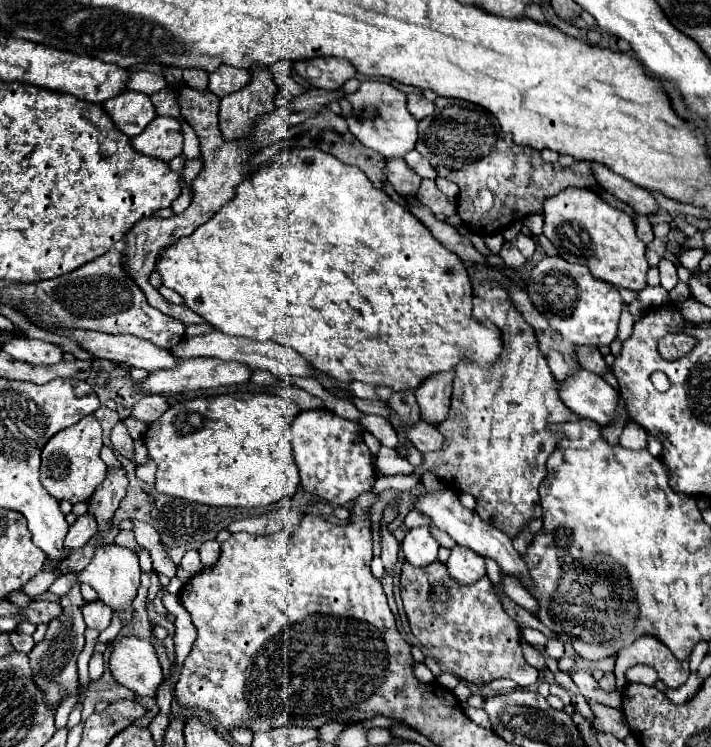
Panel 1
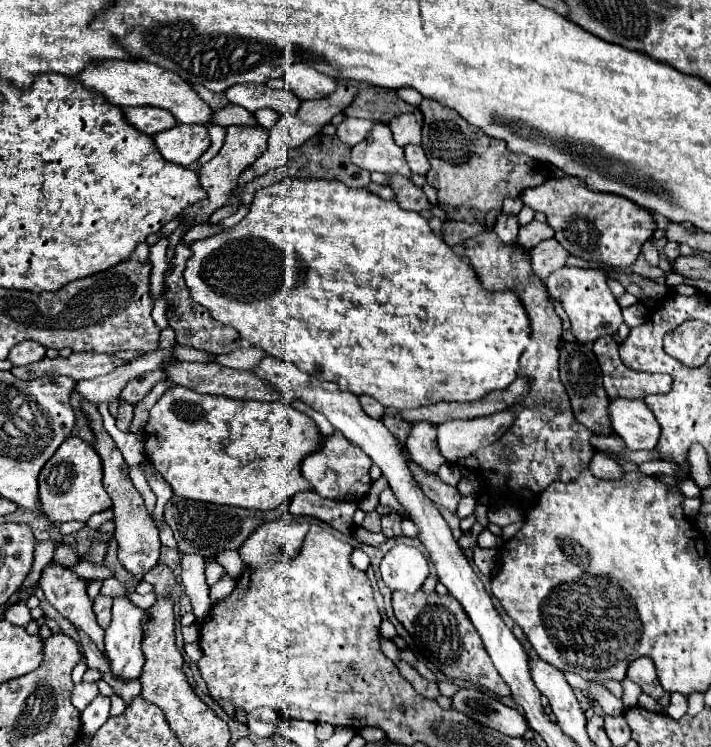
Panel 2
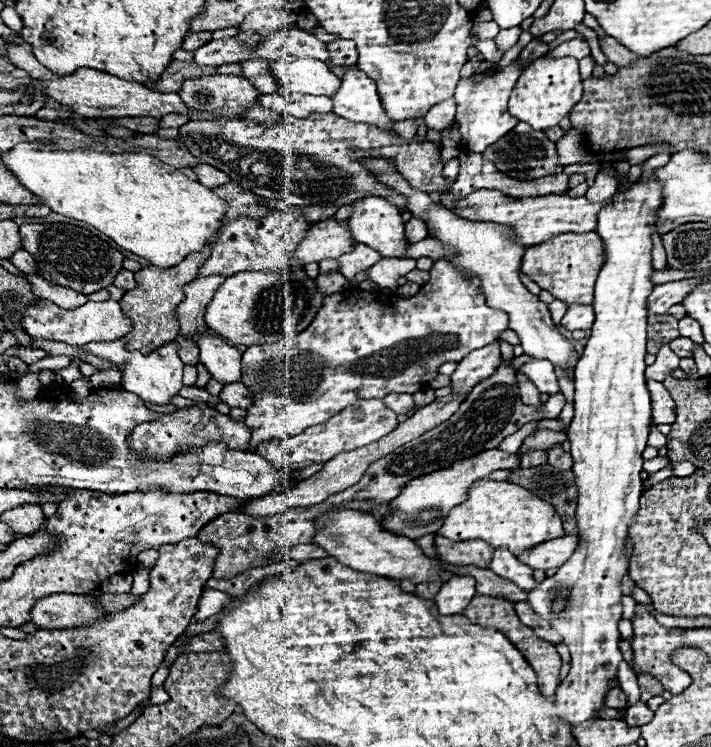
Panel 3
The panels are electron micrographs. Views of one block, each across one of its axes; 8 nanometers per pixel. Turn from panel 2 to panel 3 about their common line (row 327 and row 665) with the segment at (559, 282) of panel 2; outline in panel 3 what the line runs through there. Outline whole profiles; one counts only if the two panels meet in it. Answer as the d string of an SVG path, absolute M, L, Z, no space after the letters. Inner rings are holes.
M642 176L626 190L618 190L611 203L598 212L596 232L604 242L604 264L600 268L594 292L594 314L596 322L592 326L588 344L576 364L574 382L574 418L568 426L568 440L572 444L572 472L576 476L578 506L576 506L576 526L578 526L578 546L574 554L556 570L554 576L546 576L534 590L526 592L526 602L544 620L550 622L564 644L570 650L570 674L562 680L554 694L554 706L560 718L570 726L590 724L598 718L598 710L604 706L604 698L610 690L610 682L616 678L618 666L622 662L622 652L618 648L620 632L618 622L622 620L622 576L628 574L628 554L626 540L630 530L630 520L640 510L642 494L642 450L646 448L650 424L652 424L652 404L646 390L646 298L652 292L652 240L650 224L656 224L656 208L662 206L661 184L652 176Z

